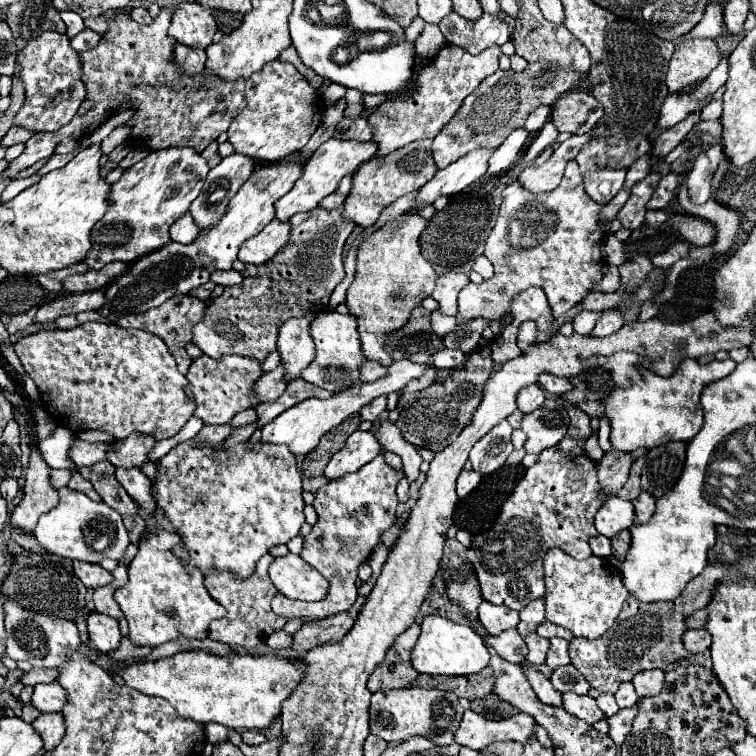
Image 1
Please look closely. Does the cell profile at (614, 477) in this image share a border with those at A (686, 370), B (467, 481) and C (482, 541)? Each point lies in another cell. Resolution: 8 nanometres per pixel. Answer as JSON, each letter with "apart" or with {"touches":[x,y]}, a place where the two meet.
{"A":{"touches":[620,451]},"B":"apart","C":{"touches":[597,484]}}

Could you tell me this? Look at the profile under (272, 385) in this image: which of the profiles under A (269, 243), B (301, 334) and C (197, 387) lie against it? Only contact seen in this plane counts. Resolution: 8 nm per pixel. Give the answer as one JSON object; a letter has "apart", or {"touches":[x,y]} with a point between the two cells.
{"A":"apart","B":{"touches":[285,371]},"C":{"touches":[255,390]}}

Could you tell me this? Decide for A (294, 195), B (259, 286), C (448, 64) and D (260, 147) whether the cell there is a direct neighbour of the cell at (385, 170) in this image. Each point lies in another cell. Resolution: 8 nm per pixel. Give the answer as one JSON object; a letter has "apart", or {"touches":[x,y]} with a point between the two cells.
{"A":{"touches":[364,162]},"B":{"touches":[347,216]},"C":{"touches":[403,146]},"D":"apart"}

